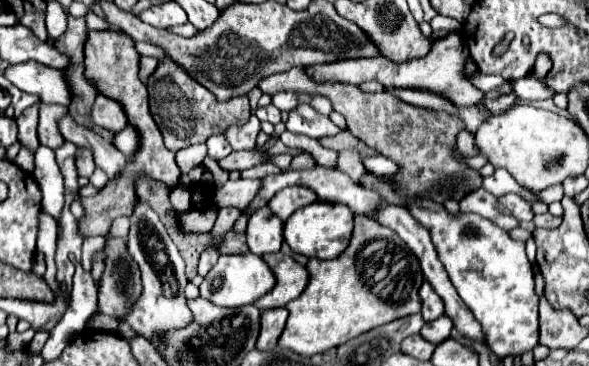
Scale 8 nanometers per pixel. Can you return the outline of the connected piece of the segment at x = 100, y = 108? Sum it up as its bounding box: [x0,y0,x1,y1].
[93,94,127,132]

